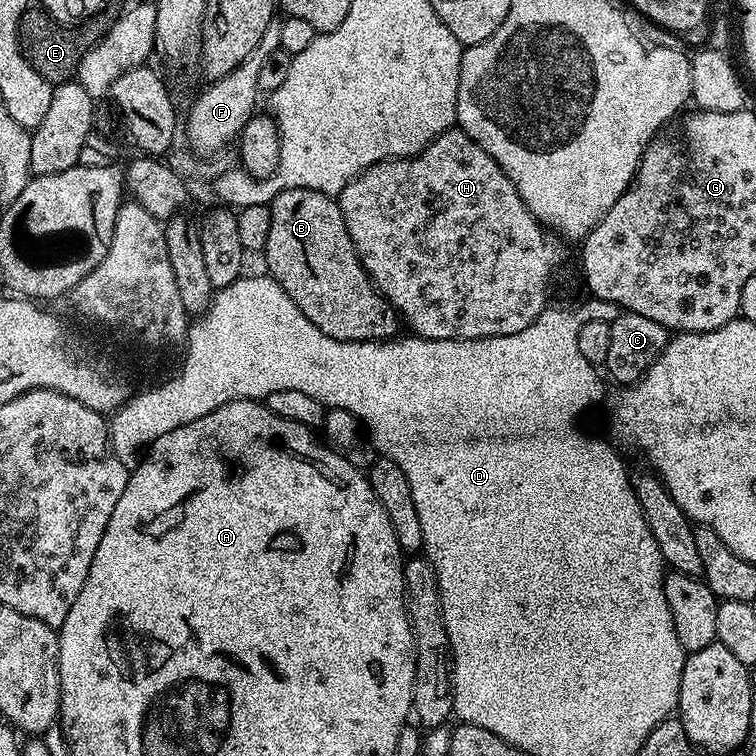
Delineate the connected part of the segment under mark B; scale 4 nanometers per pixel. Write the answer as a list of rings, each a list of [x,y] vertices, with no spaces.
[[[291,188],[282,190],[270,201],[270,230],[262,259],[268,263],[267,275],[294,298],[294,306],[330,338],[358,342],[359,340],[391,340],[402,328],[402,321],[395,308],[380,295],[372,277],[362,266],[356,253],[350,230],[346,230],[346,218],[342,218],[339,203],[333,197],[318,190]]]

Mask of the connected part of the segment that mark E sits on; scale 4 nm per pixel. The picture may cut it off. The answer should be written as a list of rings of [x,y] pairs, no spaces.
[[[29,10],[25,12],[24,16],[20,19],[20,49],[22,50],[24,59],[30,62],[30,66],[34,70],[38,70],[38,74],[42,74],[42,78],[46,78],[54,86],[67,84],[75,77],[84,55],[110,30],[113,19],[113,13],[110,14],[108,10],[101,10],[97,12],[96,15],[89,16],[87,20],[77,23],[75,26],[65,26],[56,23],[56,21],[43,10]]]

